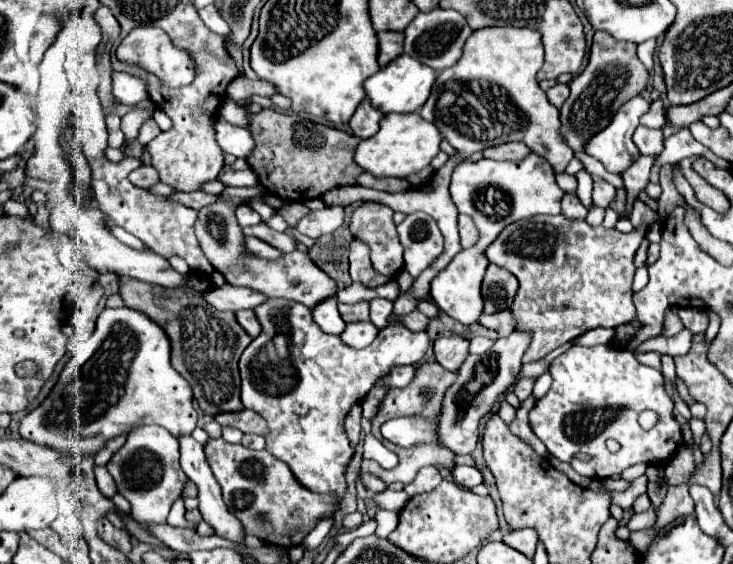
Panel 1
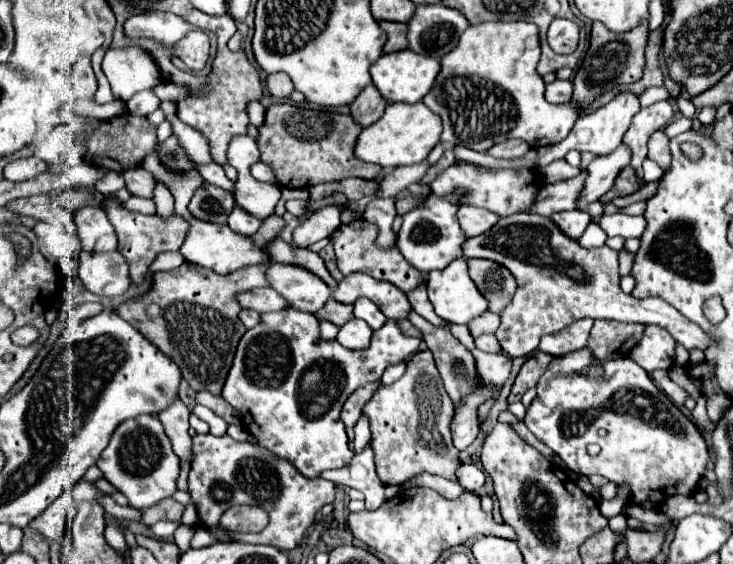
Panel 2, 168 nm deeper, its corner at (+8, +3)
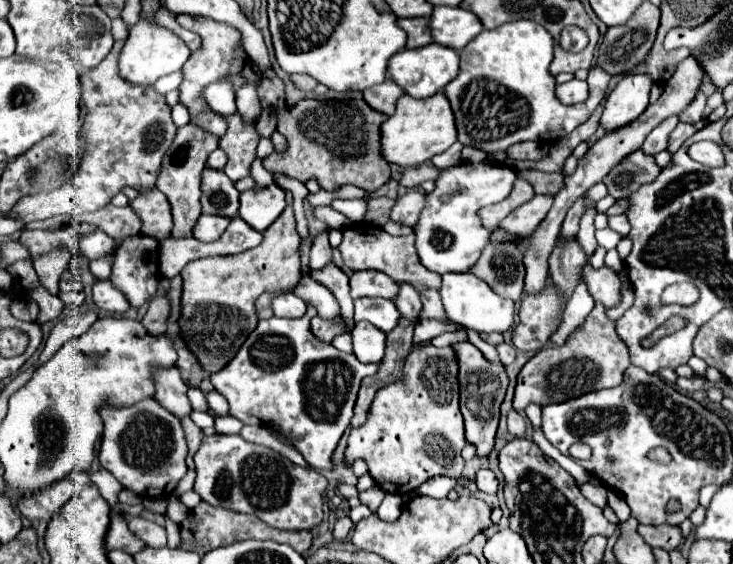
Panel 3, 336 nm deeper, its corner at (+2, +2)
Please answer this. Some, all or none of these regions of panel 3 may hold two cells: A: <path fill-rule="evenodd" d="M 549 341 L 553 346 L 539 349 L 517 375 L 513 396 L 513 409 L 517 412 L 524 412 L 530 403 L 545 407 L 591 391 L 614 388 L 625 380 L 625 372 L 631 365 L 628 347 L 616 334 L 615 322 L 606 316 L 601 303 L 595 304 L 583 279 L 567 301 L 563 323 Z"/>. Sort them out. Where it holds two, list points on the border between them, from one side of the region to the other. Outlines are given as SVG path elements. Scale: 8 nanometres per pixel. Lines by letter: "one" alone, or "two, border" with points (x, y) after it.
A: two, border (595, 304), (565, 340), (561, 344), (553, 346)

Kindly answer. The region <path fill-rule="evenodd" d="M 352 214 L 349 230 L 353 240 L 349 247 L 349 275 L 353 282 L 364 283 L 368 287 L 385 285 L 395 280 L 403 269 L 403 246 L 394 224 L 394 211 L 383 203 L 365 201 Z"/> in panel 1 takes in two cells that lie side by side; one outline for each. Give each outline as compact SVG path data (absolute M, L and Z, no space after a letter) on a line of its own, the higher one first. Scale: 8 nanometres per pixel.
M365 201L358 205L352 214L349 230L353 238L365 241L369 247L370 259L377 274L397 276L403 269L403 246L397 235L397 226L394 224L394 211L383 203Z
M353 238L349 247L349 275L353 282L364 283L368 287L385 285L396 278L377 274L372 266L367 243L356 238Z

